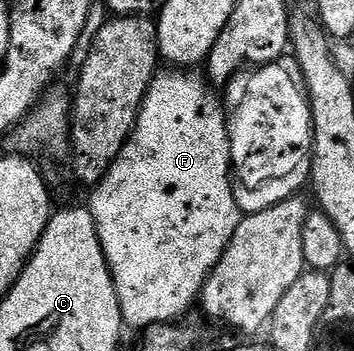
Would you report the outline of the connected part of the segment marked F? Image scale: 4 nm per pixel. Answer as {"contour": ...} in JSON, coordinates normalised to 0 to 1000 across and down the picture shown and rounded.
{"contour":[[[472,199],[452,202],[415,254],[415,274],[393,305],[393,330],[381,339],[381,359],[359,390],[347,422],[339,425],[325,459],[308,470],[294,490],[288,513],[254,538],[257,581],[251,601],[268,635],[268,655],[280,670],[280,698],[291,729],[302,741],[302,761],[314,766],[314,798],[325,806],[325,835],[336,852],[336,877],[347,889],[350,926],[370,923],[390,940],[412,940],[429,923],[463,917],[494,917],[508,909],[506,897],[537,872],[554,863],[565,840],[573,806],[607,766],[607,749],[630,729],[630,715],[647,701],[658,667],[669,655],[681,607],[664,573],[664,536],[658,533],[658,493],[653,484],[653,379],[647,373],[647,330],[630,322],[619,285],[593,262],[588,231],[571,214],[548,217],[554,208],[540,199]]]}

